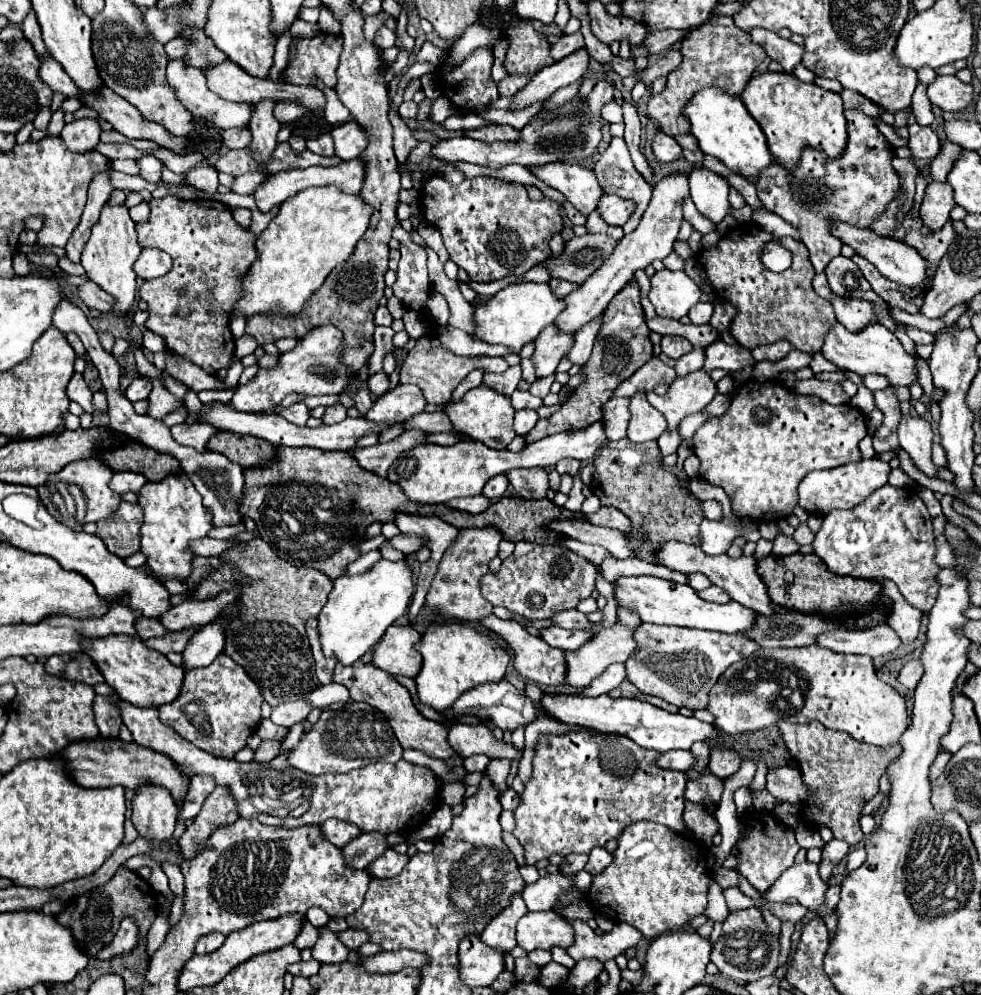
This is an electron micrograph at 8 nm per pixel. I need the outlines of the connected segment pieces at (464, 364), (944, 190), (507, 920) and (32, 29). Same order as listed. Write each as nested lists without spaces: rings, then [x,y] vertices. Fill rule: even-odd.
[[[429,327],[429,333],[432,330],[432,335],[424,335],[416,339],[416,346],[410,350],[406,362],[402,364],[402,370],[400,370],[400,382],[402,384],[416,384],[420,386],[420,390],[424,392],[426,400],[430,404],[436,404],[436,406],[444,406],[454,388],[474,370],[474,368],[482,368],[486,372],[504,372],[508,368],[506,360],[504,358],[488,358],[488,356],[478,356],[478,358],[460,358],[460,356],[454,356],[452,352],[448,352],[440,342],[438,342],[438,336],[436,336],[436,327]]]
[[[932,182],[926,186],[926,194],[920,206],[920,218],[924,226],[930,232],[942,230],[946,220],[950,218],[950,210],[954,208],[954,198],[952,198],[952,188],[950,184],[942,182]]]
[[[514,896],[512,904],[504,908],[496,918],[490,920],[490,924],[480,934],[482,942],[498,952],[512,952],[516,946],[516,922],[526,914],[526,904],[522,896]]]
[[[30,12],[26,16],[26,20],[22,22],[22,32],[24,32],[26,40],[32,42],[32,46],[34,46],[34,50],[36,50],[38,56],[48,56],[48,50],[46,50],[46,46],[42,42],[42,36],[40,36],[40,24],[38,24],[34,12]]]

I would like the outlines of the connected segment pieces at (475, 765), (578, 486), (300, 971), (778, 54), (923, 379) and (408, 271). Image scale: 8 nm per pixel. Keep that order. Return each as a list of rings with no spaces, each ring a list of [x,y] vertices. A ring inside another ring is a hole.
[[[478,754],[478,756],[470,756],[470,758],[464,758],[464,768],[466,772],[484,772],[486,766],[488,766],[490,758],[484,756],[484,754]]]
[[[576,474],[576,476],[574,476],[574,486],[572,486],[572,490],[570,490],[570,494],[568,494],[568,500],[566,504],[564,504],[566,510],[572,510],[572,512],[578,512],[578,510],[581,510],[582,503],[584,502],[582,488],[584,488],[582,478]]]
[[[318,960],[296,962],[296,964],[290,964],[290,968],[288,968],[288,972],[290,972],[290,974],[294,974],[294,976],[306,976],[306,978],[314,976],[318,970],[320,970],[320,964],[318,964]]]
[[[752,28],[750,30],[750,40],[754,44],[760,44],[766,54],[780,62],[780,66],[784,68],[784,72],[794,72],[794,68],[802,62],[802,54],[804,54],[804,48],[798,46],[798,44],[792,44],[790,40],[784,40],[780,38],[778,34],[770,32],[770,30],[764,30],[764,28]]]
[[[918,358],[918,380],[920,380],[920,386],[924,388],[924,394],[930,398],[934,384],[932,384],[932,376],[930,376],[928,362],[924,358]]]
[[[396,224],[392,238],[400,240],[400,264],[398,264],[398,280],[392,286],[394,296],[408,308],[422,312],[426,298],[430,294],[430,280],[428,280],[428,270],[426,270],[426,252],[422,246],[414,244],[410,234]]]

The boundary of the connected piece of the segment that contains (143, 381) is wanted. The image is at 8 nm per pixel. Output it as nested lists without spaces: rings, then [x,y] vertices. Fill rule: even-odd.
[[[138,376],[138,378],[134,378],[134,382],[126,388],[126,398],[130,400],[130,402],[136,402],[136,400],[146,400],[148,396],[150,396],[150,392],[152,392],[152,380],[150,378],[146,378],[146,376]]]

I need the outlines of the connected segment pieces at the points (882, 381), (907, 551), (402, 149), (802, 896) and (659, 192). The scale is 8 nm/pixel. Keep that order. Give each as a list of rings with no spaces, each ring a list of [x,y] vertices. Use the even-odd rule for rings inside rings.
[[[864,376],[864,386],[870,390],[882,390],[890,386],[890,380],[886,380],[886,376]]]
[[[886,484],[856,508],[826,514],[812,546],[814,554],[834,574],[892,580],[910,606],[922,612],[930,612],[934,606],[938,594],[936,574],[940,568],[934,564],[932,520],[914,488],[904,490]]]
[[[390,110],[388,116],[390,116],[390,124],[392,124],[393,128],[393,149],[394,152],[396,152],[396,158],[398,158],[398,160],[406,160],[408,154],[410,154],[410,150],[412,150],[418,142],[412,138],[410,128],[404,124],[404,120],[400,118],[396,110]]]
[[[804,862],[804,864],[794,864],[792,868],[788,868],[776,880],[776,884],[766,892],[766,900],[784,902],[794,896],[808,910],[816,910],[820,916],[826,916],[832,912],[824,908],[822,904],[826,888],[828,886],[822,882],[818,874],[818,864]]]
[[[674,174],[674,176],[668,176],[668,178],[660,180],[654,186],[652,200],[650,200],[650,204],[646,208],[646,214],[642,216],[638,228],[634,232],[626,234],[618,242],[612,256],[606,258],[604,264],[578,290],[570,292],[564,298],[566,308],[556,318],[554,328],[562,330],[566,334],[578,332],[584,324],[592,322],[596,316],[600,316],[606,310],[606,306],[614,298],[614,294],[620,292],[626,286],[626,282],[630,282],[634,278],[634,272],[644,270],[654,260],[664,260],[672,252],[674,240],[676,240],[680,224],[682,224],[682,200],[690,194],[686,180],[688,180],[686,174]]]

